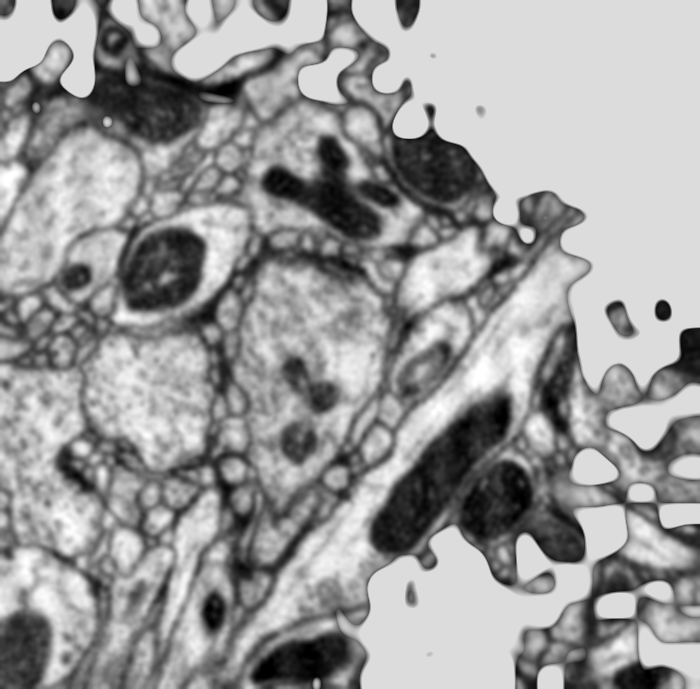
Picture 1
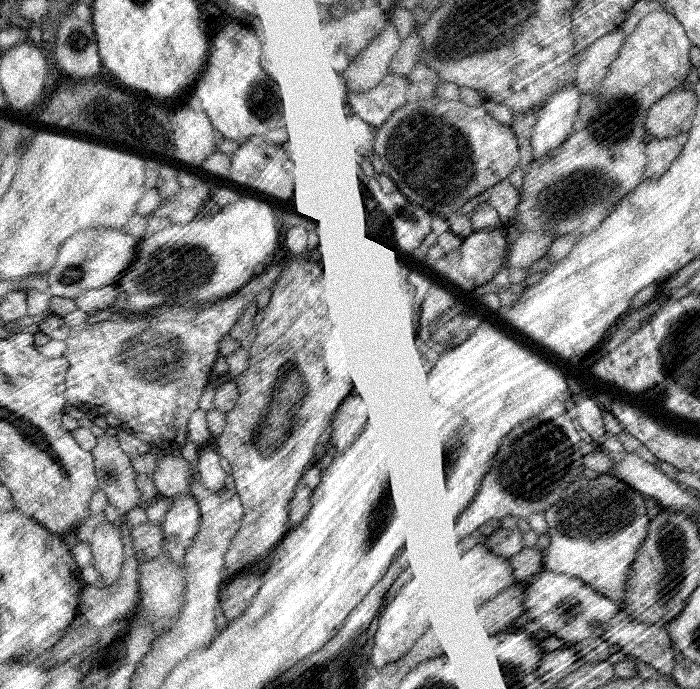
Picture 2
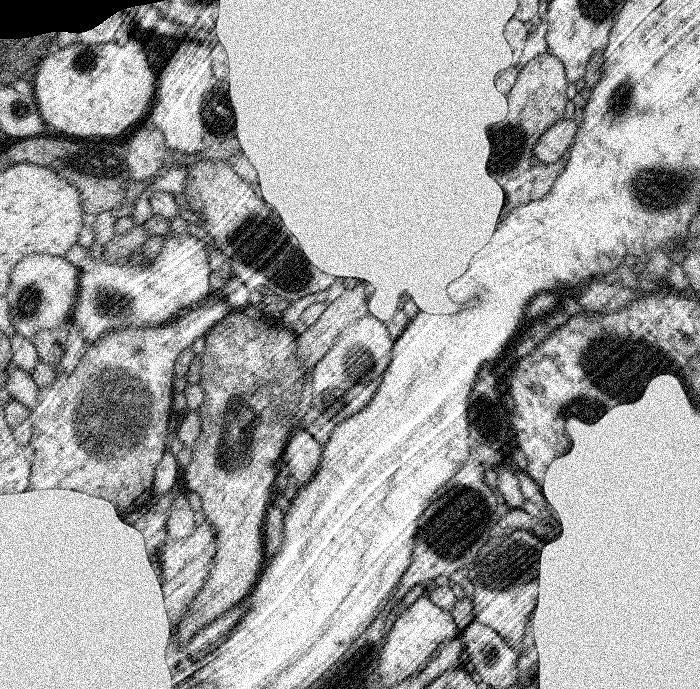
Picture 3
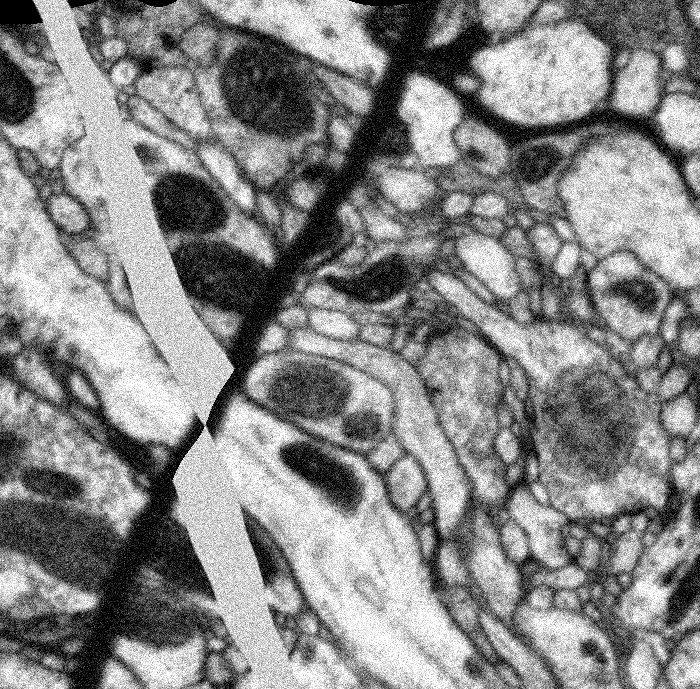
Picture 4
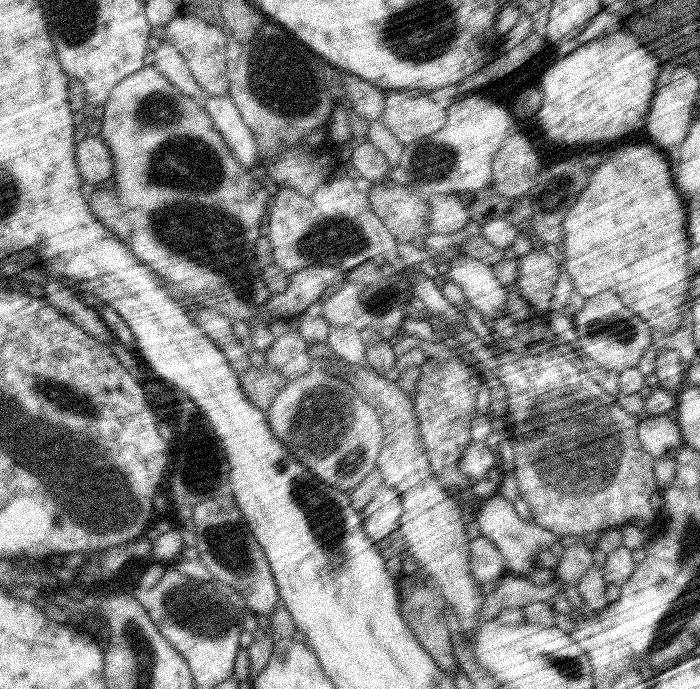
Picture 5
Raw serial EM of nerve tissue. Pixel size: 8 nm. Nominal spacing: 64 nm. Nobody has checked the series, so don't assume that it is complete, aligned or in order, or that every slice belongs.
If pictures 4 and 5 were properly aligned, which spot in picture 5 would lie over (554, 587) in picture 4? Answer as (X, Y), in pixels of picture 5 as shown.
(529, 603)

